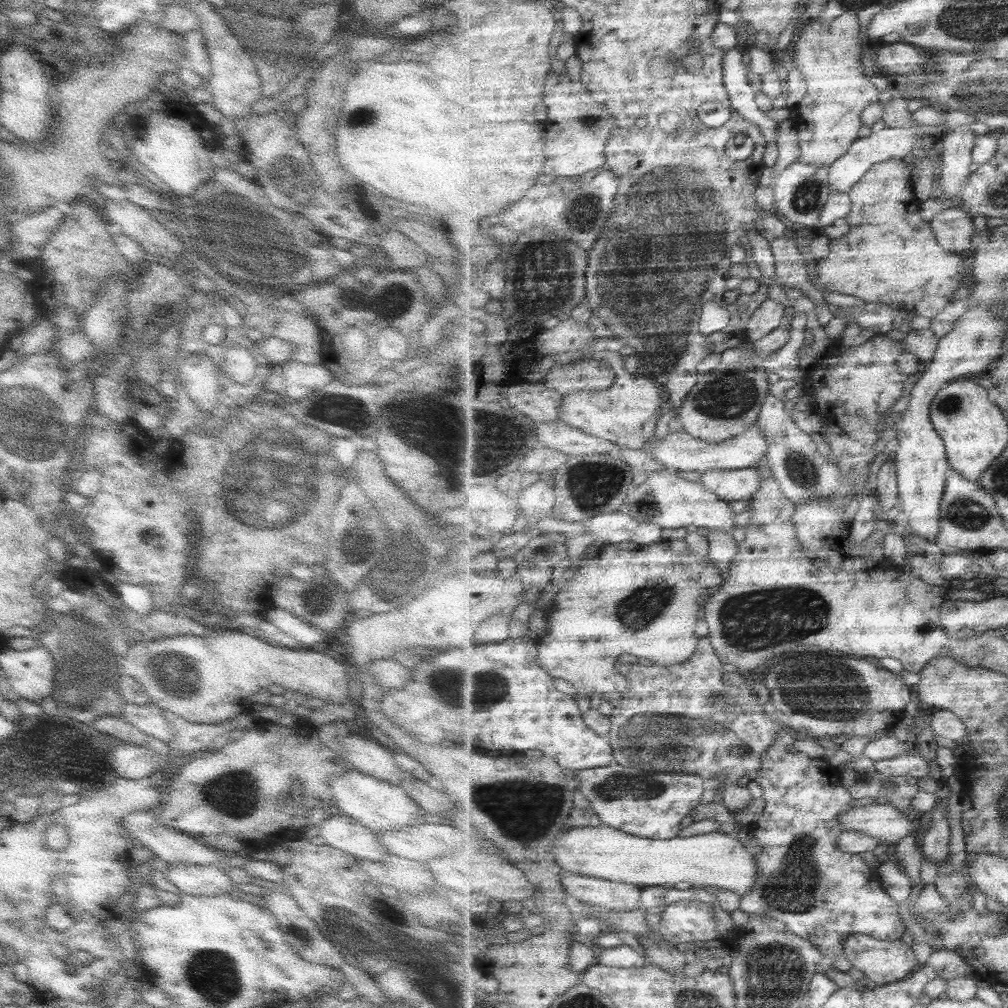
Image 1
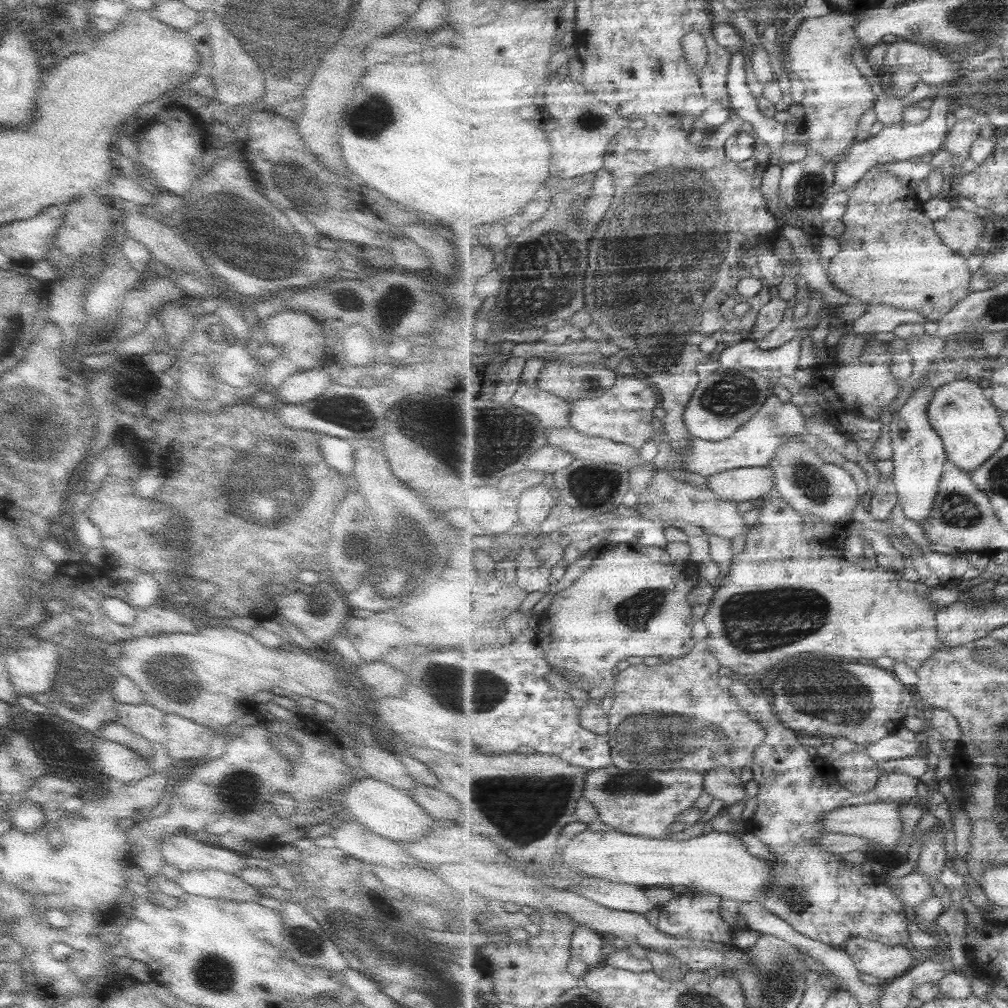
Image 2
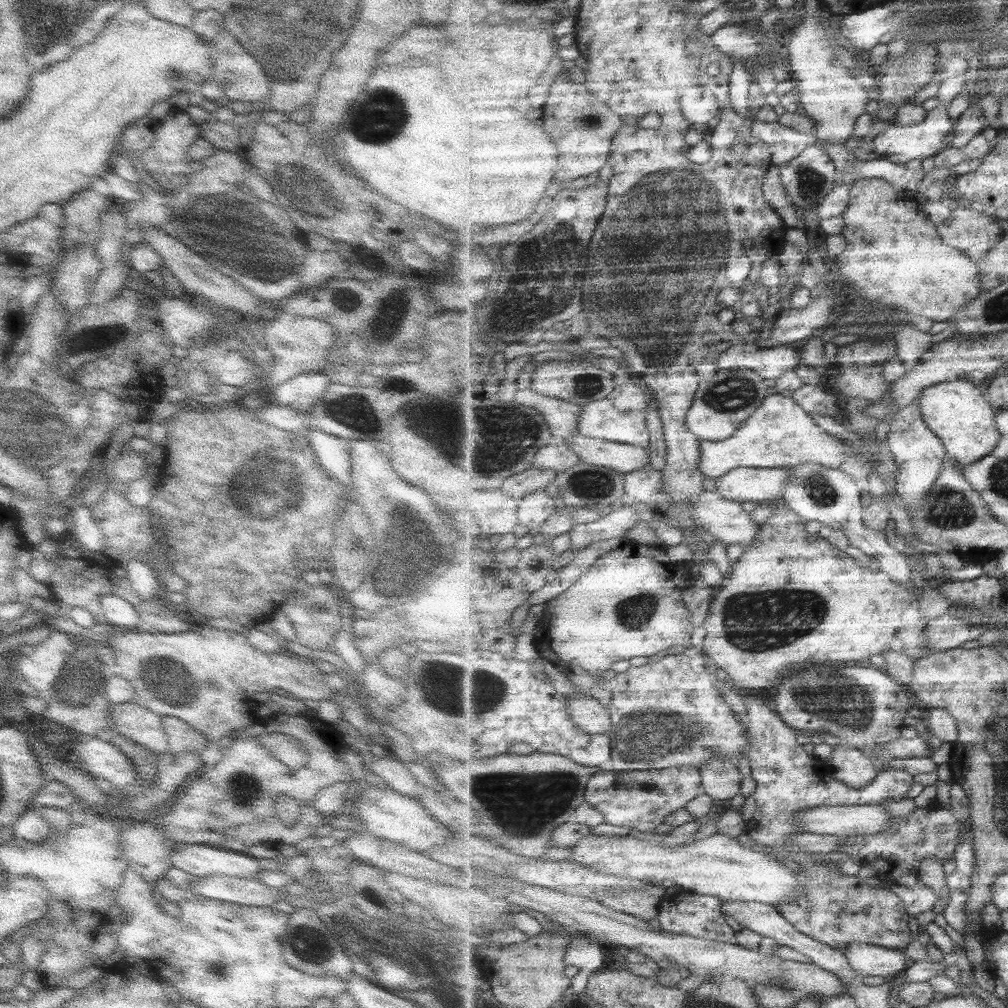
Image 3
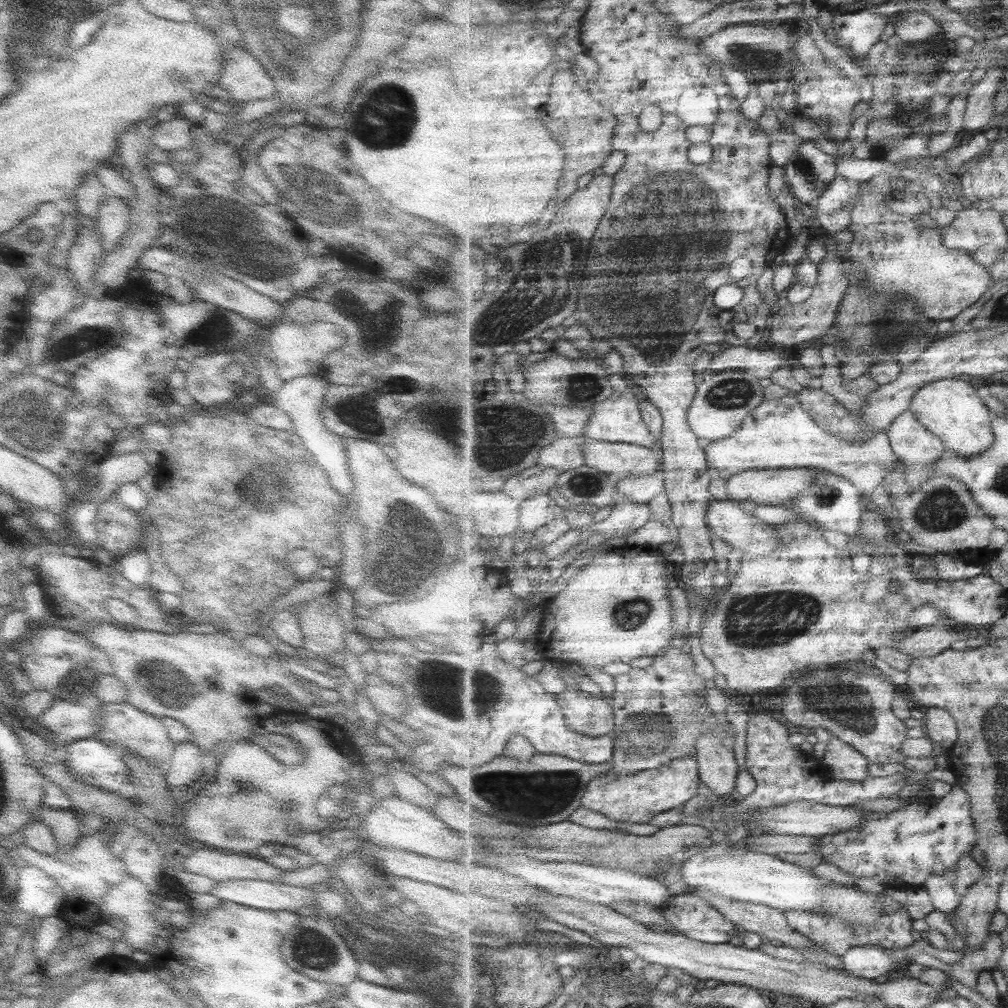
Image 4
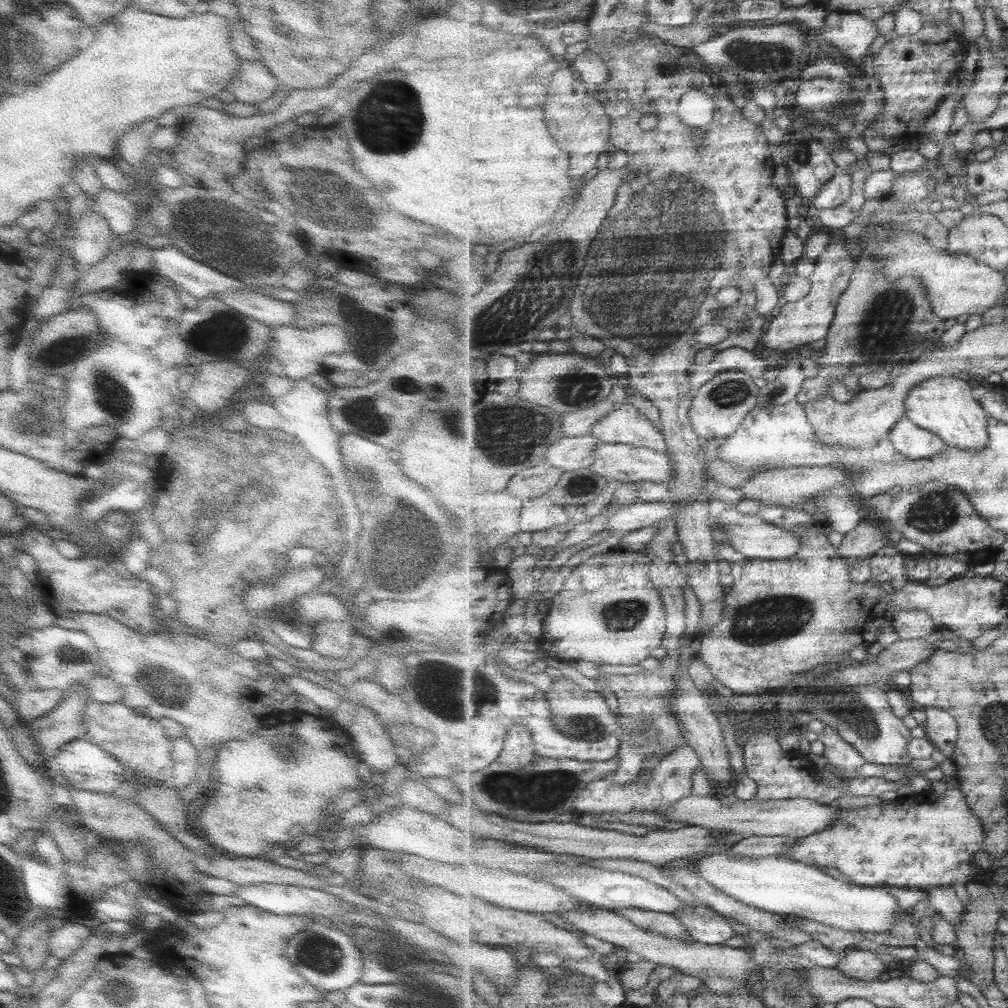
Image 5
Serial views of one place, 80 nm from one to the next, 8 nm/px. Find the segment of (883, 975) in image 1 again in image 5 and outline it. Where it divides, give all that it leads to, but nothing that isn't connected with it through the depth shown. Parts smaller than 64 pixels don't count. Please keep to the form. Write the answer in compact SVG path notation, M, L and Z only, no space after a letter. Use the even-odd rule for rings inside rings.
M854 950L848 952L836 968L851 978L871 982L886 972L889 966L877 952Z

